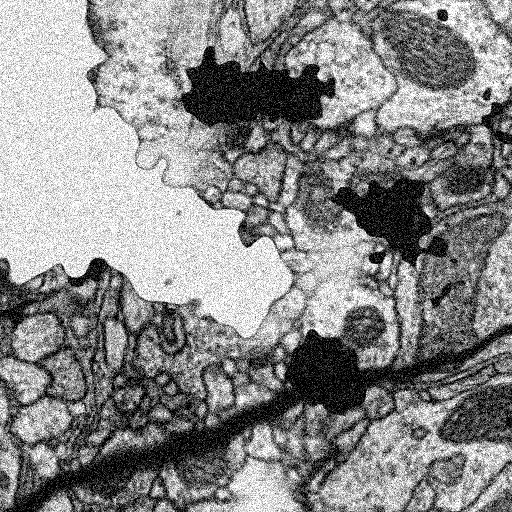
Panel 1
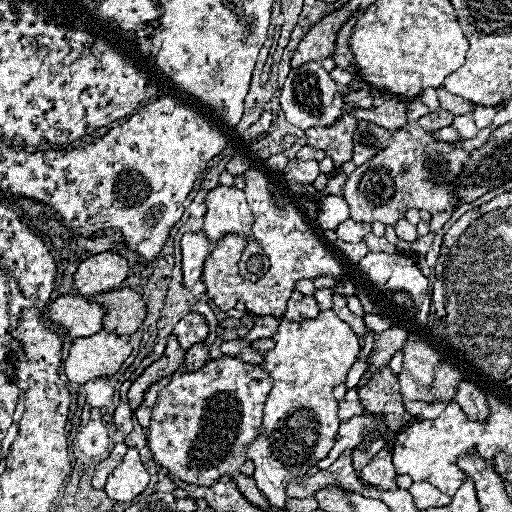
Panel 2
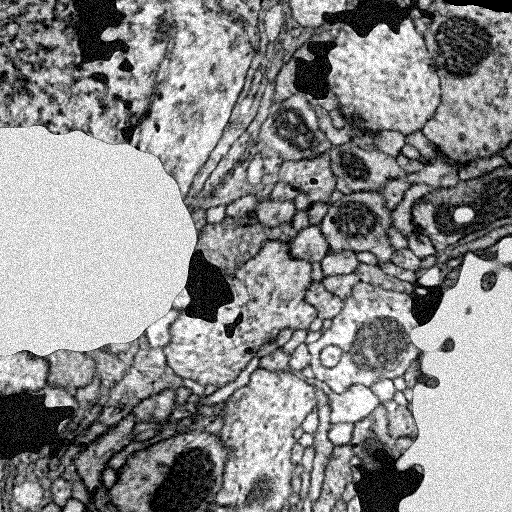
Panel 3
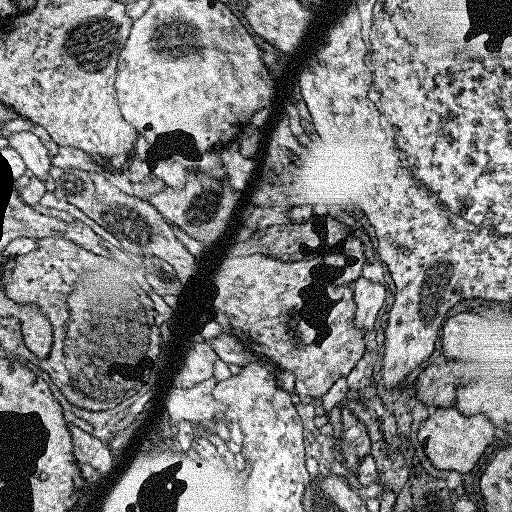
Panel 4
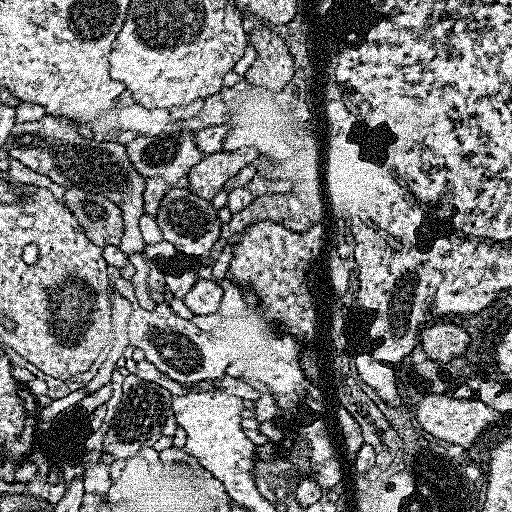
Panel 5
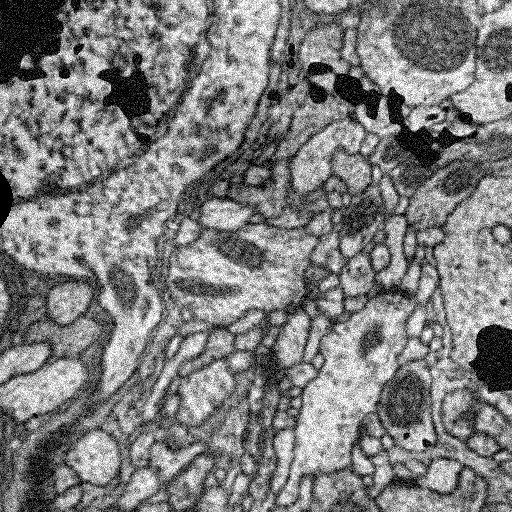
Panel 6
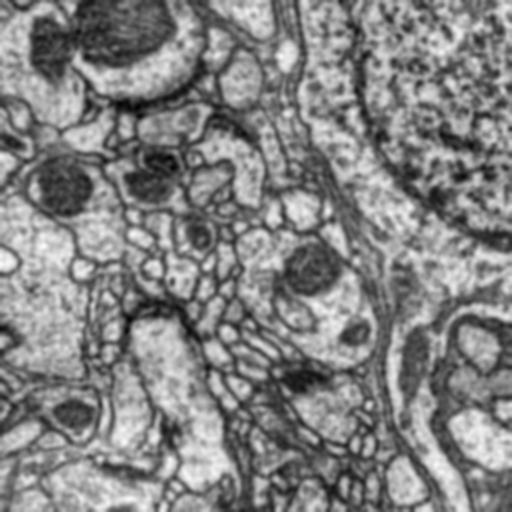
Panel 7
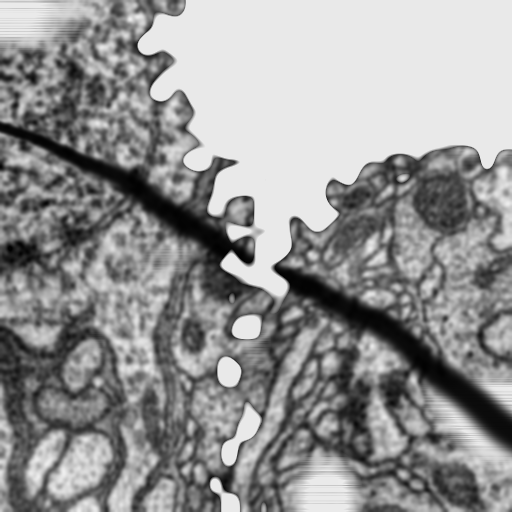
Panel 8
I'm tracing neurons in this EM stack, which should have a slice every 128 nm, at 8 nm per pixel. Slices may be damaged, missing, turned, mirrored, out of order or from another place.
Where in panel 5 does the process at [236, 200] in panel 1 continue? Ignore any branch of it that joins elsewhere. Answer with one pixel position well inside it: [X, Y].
[239, 199]

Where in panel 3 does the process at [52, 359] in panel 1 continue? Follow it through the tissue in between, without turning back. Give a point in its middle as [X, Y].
[70, 368]

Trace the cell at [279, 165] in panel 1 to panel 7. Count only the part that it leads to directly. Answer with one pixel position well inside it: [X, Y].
[206, 181]

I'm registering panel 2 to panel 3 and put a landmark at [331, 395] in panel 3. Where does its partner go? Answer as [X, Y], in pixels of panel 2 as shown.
[373, 339]

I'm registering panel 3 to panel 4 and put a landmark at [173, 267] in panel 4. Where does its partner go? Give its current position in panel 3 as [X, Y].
[403, 241]

